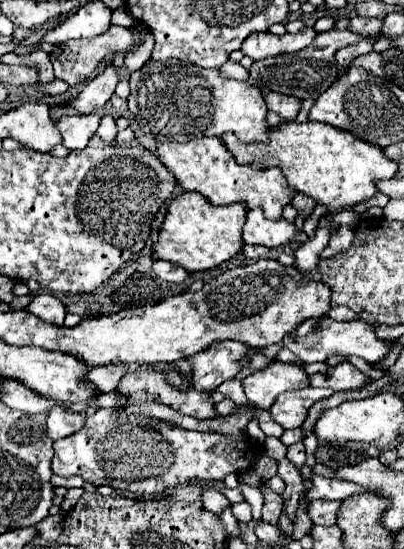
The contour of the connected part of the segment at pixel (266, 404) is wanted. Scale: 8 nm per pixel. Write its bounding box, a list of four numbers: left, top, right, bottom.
[242,361,310,409]

